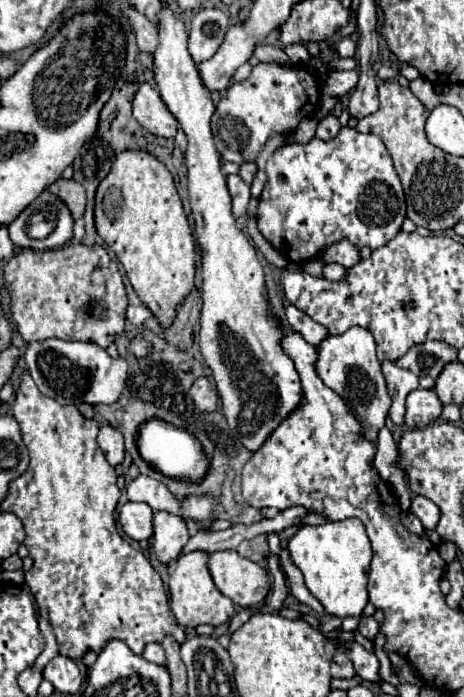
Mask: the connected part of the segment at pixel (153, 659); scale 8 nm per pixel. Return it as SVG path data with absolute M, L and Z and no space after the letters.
M150 643L150 645L146 645L146 649L144 649L142 657L144 657L146 661L150 661L150 663L156 663L156 665L162 665L162 667L166 665L164 649L162 649L162 645L160 645L160 643Z

